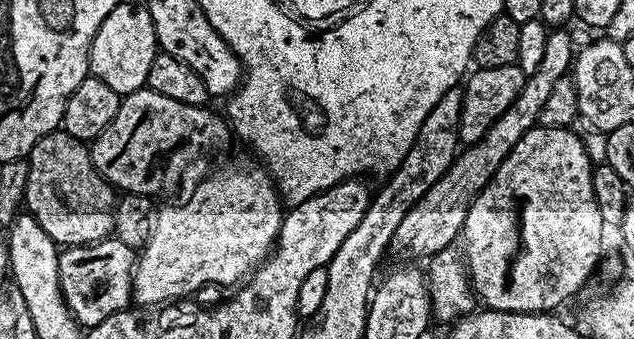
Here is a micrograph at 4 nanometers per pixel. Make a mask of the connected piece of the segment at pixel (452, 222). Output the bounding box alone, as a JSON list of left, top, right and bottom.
[388,28,574,260]

